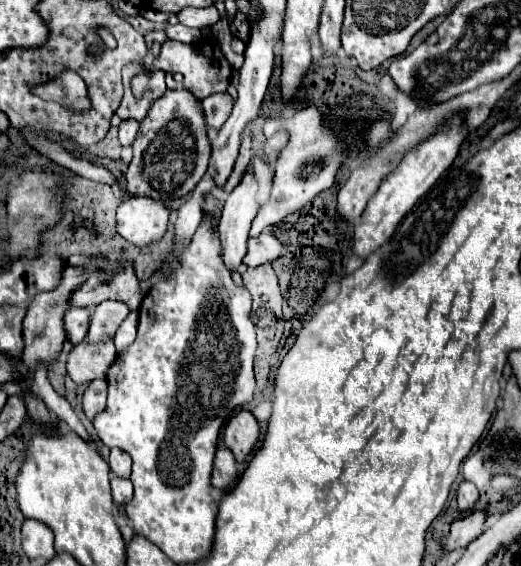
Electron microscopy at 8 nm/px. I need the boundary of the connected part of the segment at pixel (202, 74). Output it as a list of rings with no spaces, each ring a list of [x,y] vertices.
[[[205,38],[205,40],[199,40],[195,44],[183,44],[183,42],[177,42],[177,40],[165,40],[163,46],[161,46],[159,56],[146,69],[144,73],[131,78],[131,90],[133,90],[135,98],[139,98],[147,90],[149,75],[155,70],[183,72],[185,88],[189,88],[197,96],[197,100],[203,100],[205,96],[215,94],[215,92],[225,92],[227,84],[229,84],[229,76],[231,76],[231,66],[225,60],[225,56],[221,54],[219,44],[213,38]]]

